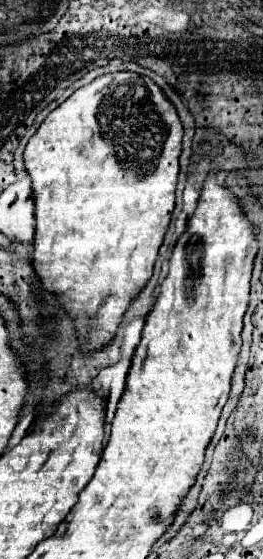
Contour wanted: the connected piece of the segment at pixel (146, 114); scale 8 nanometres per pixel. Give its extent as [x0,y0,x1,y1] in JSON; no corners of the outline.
[25,72,183,352]

